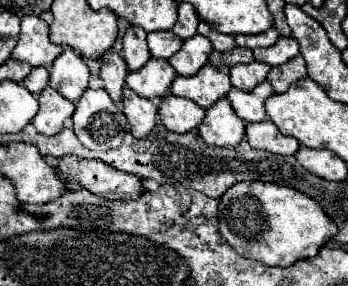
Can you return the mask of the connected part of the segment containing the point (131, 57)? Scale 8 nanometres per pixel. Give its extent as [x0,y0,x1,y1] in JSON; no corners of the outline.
[122,27,152,71]

